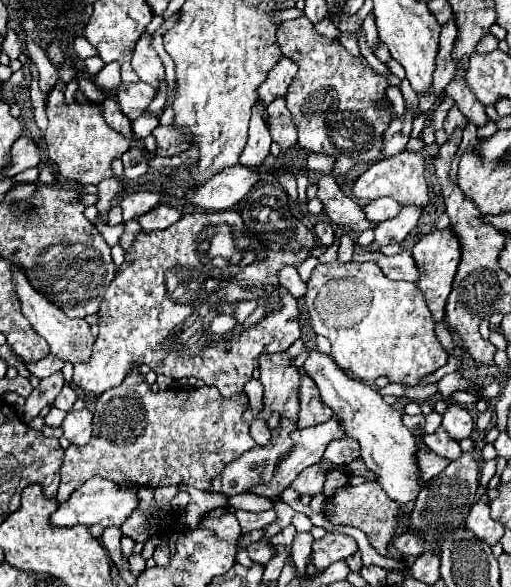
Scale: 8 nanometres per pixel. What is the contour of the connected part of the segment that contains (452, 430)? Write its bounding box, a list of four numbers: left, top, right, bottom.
[441,404,473,440]

